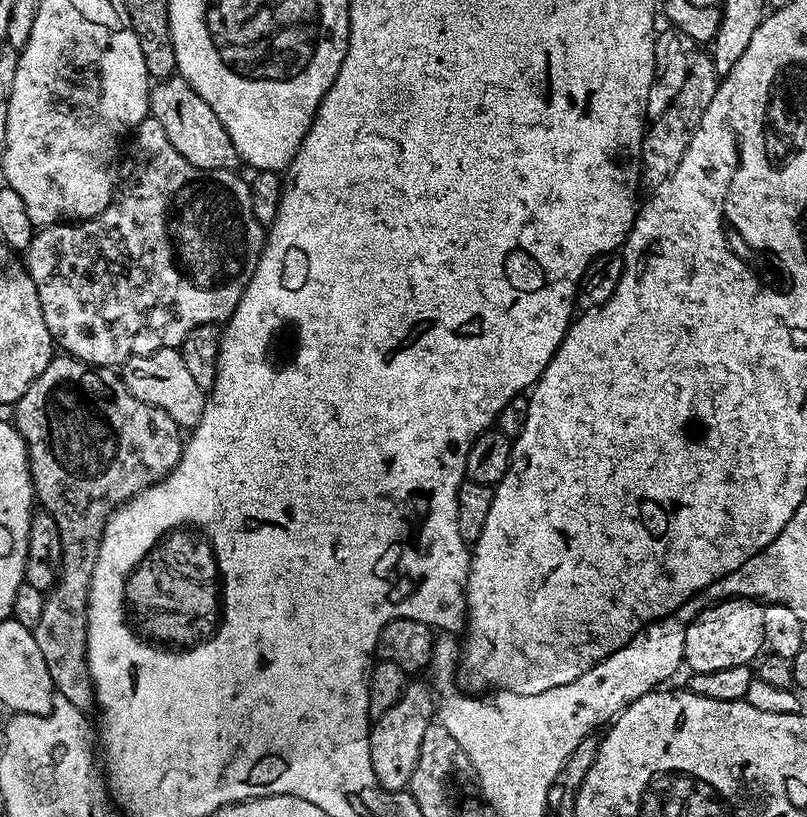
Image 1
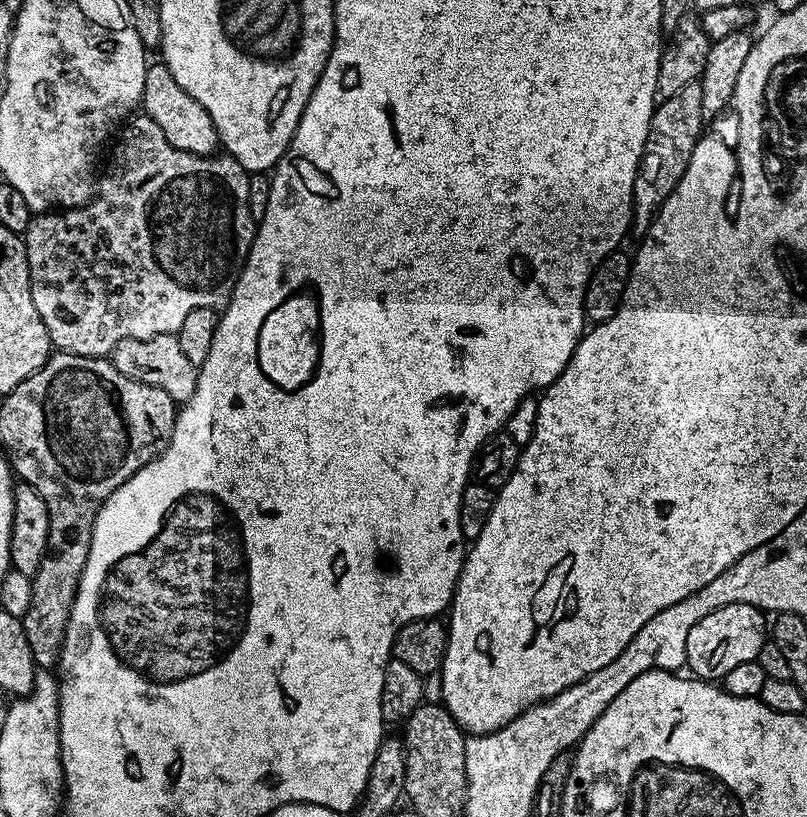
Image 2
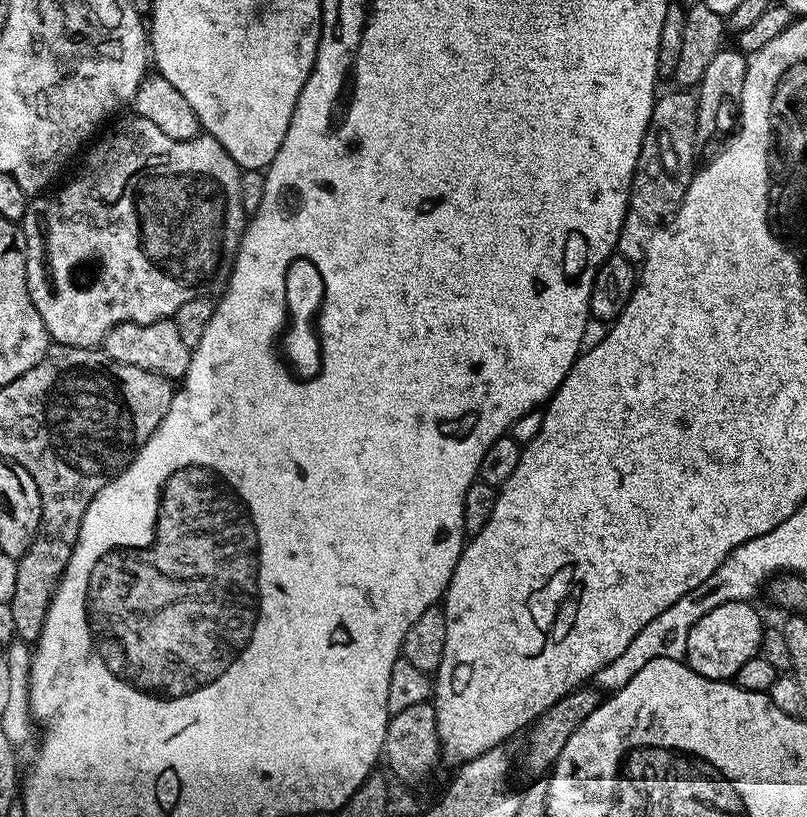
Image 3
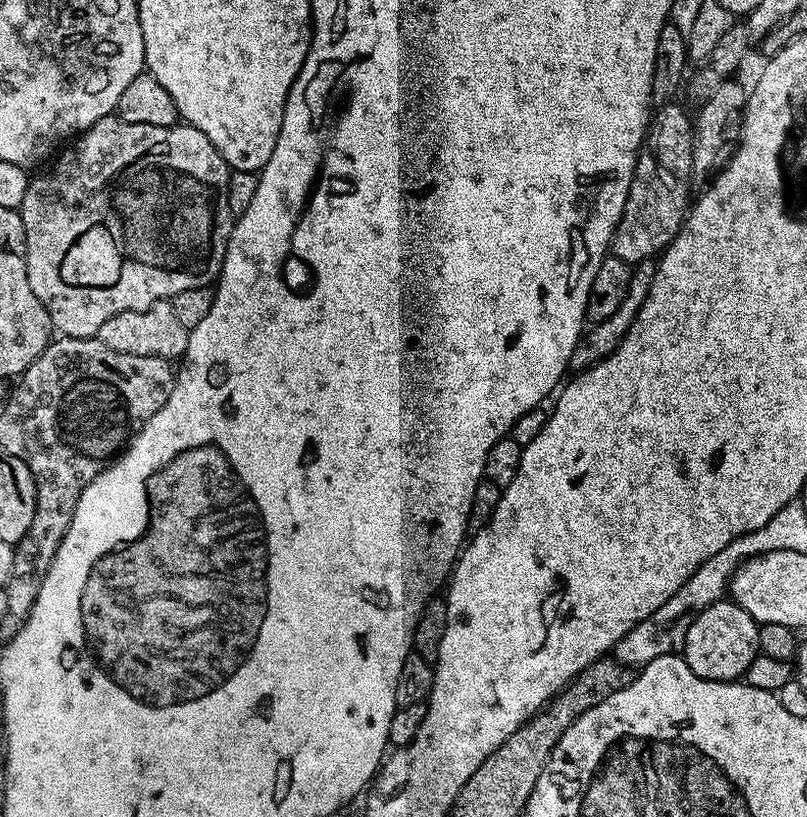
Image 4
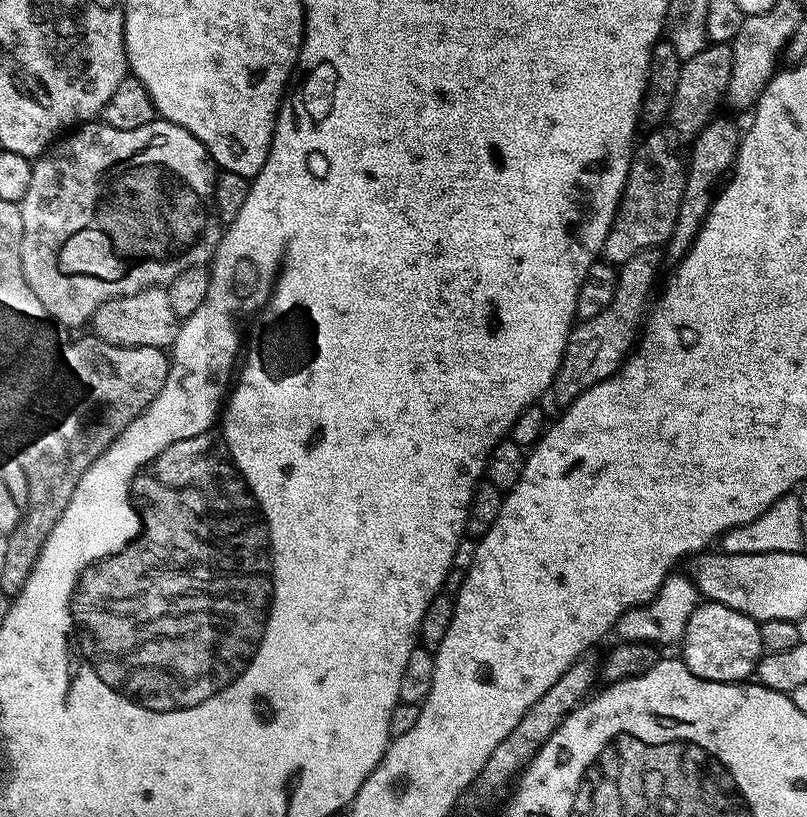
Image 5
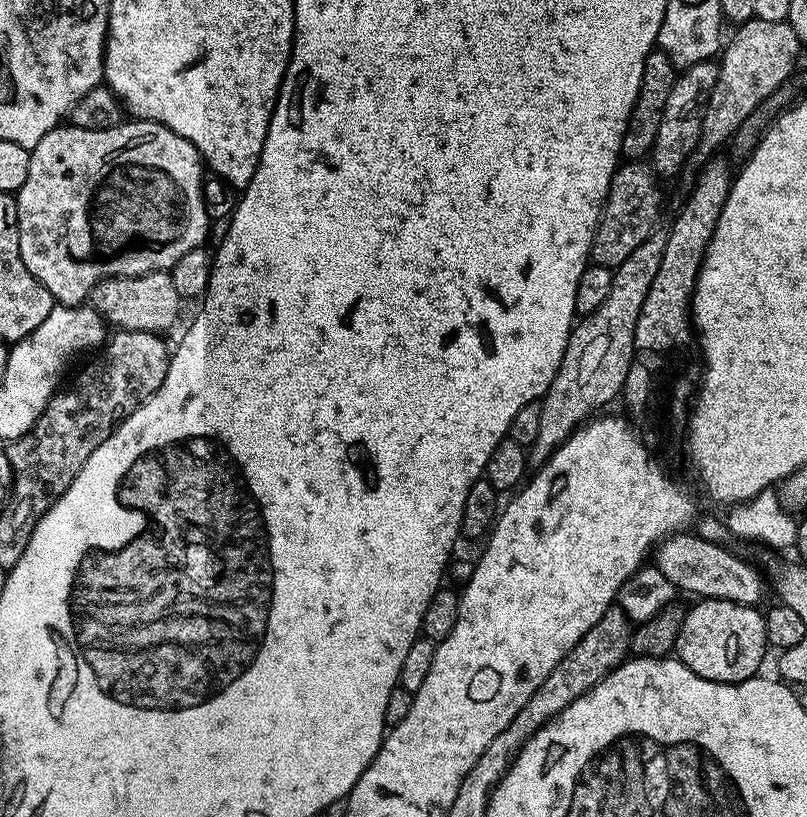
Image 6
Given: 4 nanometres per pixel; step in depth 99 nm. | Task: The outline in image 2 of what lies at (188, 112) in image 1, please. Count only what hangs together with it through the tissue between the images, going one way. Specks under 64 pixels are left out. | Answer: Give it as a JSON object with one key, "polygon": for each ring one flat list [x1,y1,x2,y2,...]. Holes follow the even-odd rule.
{"polygon":[[162,62,149,63,146,70,146,82,142,86,142,112,149,116,158,130,166,134,166,142,178,150,186,150,195,156,211,156,221,147,220,135,216,133,214,122,206,109,194,102,178,82,174,82,174,74]]}

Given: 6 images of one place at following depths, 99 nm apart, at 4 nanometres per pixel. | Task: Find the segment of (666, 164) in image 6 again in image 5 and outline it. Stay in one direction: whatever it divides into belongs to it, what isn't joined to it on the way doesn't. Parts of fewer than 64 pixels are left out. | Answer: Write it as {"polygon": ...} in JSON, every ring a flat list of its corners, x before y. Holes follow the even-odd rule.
{"polygon":[[709,43,694,58,683,61,678,74,678,90,672,95,672,105,668,111,668,120,672,128,680,136,694,138,707,126,708,121,717,115,720,100,725,99,730,74,734,66,731,43]]}

